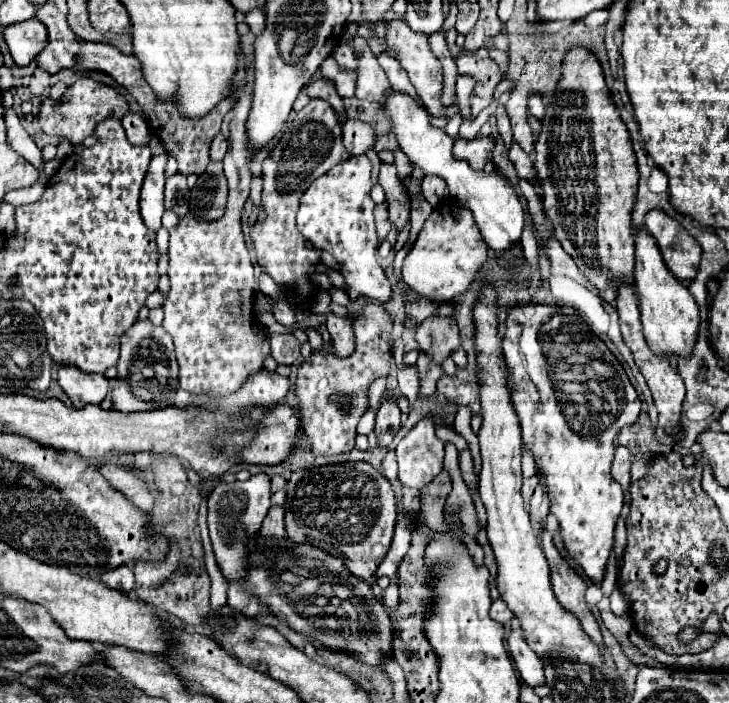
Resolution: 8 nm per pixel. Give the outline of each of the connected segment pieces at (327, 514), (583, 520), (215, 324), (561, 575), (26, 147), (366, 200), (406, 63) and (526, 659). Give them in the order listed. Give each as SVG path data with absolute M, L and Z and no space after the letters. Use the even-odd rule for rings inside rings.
M342 462L310 470L294 470L286 482L284 526L294 544L320 544L328 554L340 554L356 578L368 580L384 560L396 524L392 484L368 462Z
M542 304L514 306L508 310L502 348L522 436L530 438L530 444L524 446L532 450L536 466L542 470L542 480L550 494L550 514L560 522L560 534L568 554L584 568L592 582L602 582L608 558L612 554L614 524L622 510L622 488L610 476L610 464L614 460L614 436L620 432L620 428L636 422L640 414L640 398L616 356L576 312L562 312L560 308ZM524 328L536 328L538 332L532 330L528 340L522 342ZM598 368L606 368L608 376L600 378Z
M246 90L222 122L222 134L228 140L228 152L224 156L228 202L224 216L208 222L188 214L170 230L170 292L162 304L162 326L174 338L180 364L180 388L190 394L234 394L252 374L264 368L264 358L270 354L270 338L264 338L254 326L254 294L258 286L240 228L240 212L248 200L252 180L248 166L252 150L246 134L250 106L252 94Z
M548 530L540 532L540 546L542 546L546 560L548 560L548 566L550 566L552 590L554 590L558 602L562 602L562 606L580 620L584 632L594 640L594 644L598 642L602 648L604 640L600 634L600 626L598 626L596 618L592 616L588 604L584 602L584 590L586 590L584 580L564 562L558 548L554 546L552 534Z
M6 108L6 136L9 146L18 154L22 154L32 166L42 171L42 156L33 138L22 128L20 118L12 108Z
M352 156L350 160L336 164L336 168L314 180L314 184L302 194L296 226L314 248L330 252L340 262L350 300L366 296L384 304L392 298L392 282L376 258L380 240L374 228L370 188L370 160L366 156Z
M388 22L386 24L386 44L388 48L394 48L398 54L398 62L402 64L402 68L408 72L410 82L414 84L418 96L422 98L422 102L426 104L430 114L438 114L438 116L452 116L456 112L456 108L442 108L440 104L440 96L442 96L442 64L440 60L432 54L430 44L428 44L428 36L410 30L410 26L406 22Z
M512 630L508 636L508 650L514 658L514 664L520 672L520 678L530 684L530 686L538 686L544 684L544 668L538 660L538 656L534 654L534 650L526 644L526 638L522 636L522 630Z

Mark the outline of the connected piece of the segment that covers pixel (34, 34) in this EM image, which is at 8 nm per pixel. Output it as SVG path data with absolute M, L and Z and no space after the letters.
M28 20L26 24L10 24L4 30L6 44L18 66L28 66L48 42L46 26L40 20Z

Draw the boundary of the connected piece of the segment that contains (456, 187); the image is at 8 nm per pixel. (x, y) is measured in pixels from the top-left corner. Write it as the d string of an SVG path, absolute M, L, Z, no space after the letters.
M392 90L386 98L386 106L382 106L382 112L392 120L398 144L404 150L404 154L410 158L410 162L422 168L426 174L440 174L450 188L450 196L460 200L460 204L472 212L476 226L480 228L488 248L496 252L504 252L510 244L520 240L522 226L524 226L524 212L518 196L514 194L512 186L500 174L498 168L494 170L498 172L498 176L486 176L486 172L476 172L468 162L456 160L452 156L454 140L446 136L446 132L442 132L440 128L432 128L430 114L404 92Z

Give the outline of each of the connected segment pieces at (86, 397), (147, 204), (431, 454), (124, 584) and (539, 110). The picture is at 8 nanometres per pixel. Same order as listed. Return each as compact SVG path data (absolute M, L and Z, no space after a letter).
M58 368L58 384L68 394L74 408L100 404L110 388L104 374L86 374L76 368Z
M166 154L152 158L148 174L144 178L142 194L140 194L140 214L142 214L142 220L154 232L162 226L160 218L164 214L164 200L162 200L164 192L162 192L162 188L164 188L164 180L166 180L166 176L164 176L166 162L168 162Z
M430 416L422 418L402 440L400 444L396 446L396 456L398 456L398 464L400 464L400 470L398 470L398 478L404 486L410 486L410 488L424 488L426 484L430 484L440 472L442 472L442 462L444 462L444 442L436 438L434 434L434 420Z
M122 566L122 568L116 568L116 570L110 570L102 576L102 582L110 588L116 588L116 590L122 590L122 592L132 592L136 588L136 580L134 580L134 574L128 566Z
M538 94L532 95L529 99L528 106L529 106L529 111L532 114L535 114L537 119L542 120L546 112L546 107L540 95Z

